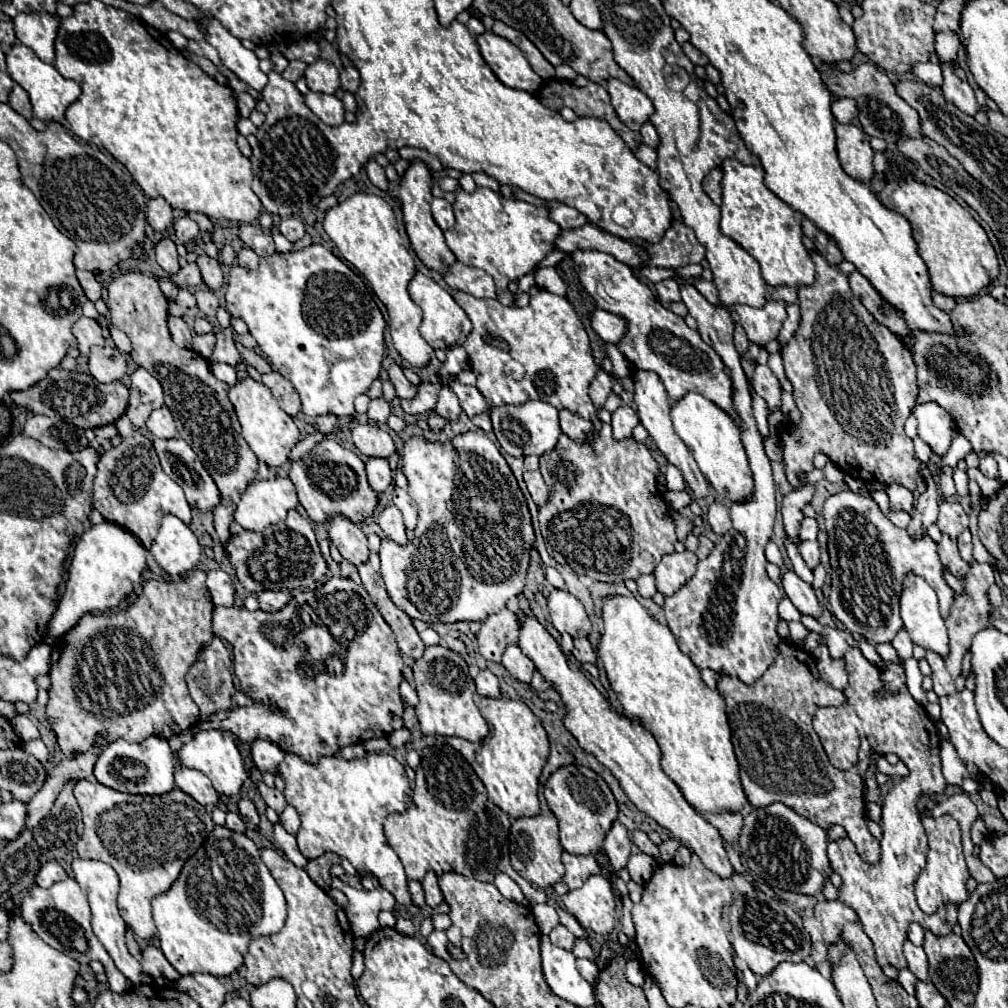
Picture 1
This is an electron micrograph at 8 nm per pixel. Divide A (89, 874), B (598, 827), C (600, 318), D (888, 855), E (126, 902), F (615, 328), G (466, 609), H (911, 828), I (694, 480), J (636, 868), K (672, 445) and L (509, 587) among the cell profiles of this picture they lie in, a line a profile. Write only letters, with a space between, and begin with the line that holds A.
A
B
C F
D H
E
G L
I K
J

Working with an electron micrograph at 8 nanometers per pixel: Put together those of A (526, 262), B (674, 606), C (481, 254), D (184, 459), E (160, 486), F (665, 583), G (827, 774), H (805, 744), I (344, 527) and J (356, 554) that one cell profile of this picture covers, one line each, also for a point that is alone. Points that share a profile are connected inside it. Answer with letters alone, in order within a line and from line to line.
A C
B
D
E
F
G H
I J

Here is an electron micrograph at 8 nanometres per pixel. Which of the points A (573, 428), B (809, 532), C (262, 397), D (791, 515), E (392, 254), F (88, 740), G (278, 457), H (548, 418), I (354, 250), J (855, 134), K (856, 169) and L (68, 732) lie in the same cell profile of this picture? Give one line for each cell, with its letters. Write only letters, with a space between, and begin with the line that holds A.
A
B
C G
D
E I
F L
H
J K

